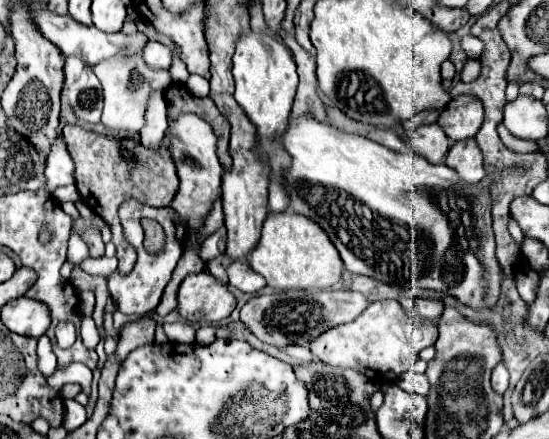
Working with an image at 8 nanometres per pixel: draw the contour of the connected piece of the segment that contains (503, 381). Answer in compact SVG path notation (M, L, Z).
M499 363L499 365L493 369L491 385L493 385L493 389L495 389L499 395L503 395L503 393L507 391L507 387L509 387L509 371L505 369L503 363Z

